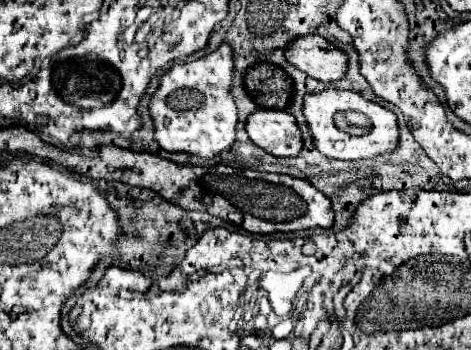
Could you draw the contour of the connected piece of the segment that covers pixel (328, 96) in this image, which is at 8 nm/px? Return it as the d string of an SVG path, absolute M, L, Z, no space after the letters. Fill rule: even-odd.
M321 90L317 94L307 94L305 98L305 106L303 106L303 114L307 118L307 124L313 132L313 138L315 138L315 146L321 154L329 156L329 158L337 158L337 160L367 160L367 158L375 158L375 156L381 156L381 154L393 154L393 150L397 148L399 144L399 126L397 126L397 116L379 106L377 102L371 102L371 100L365 100L361 94L357 92L351 92L351 90ZM343 110L357 110L357 112L363 112L365 116L371 118L371 124L373 124L373 130L365 136L349 136L347 132L341 132L335 122L333 122L333 116L337 112L343 112Z

